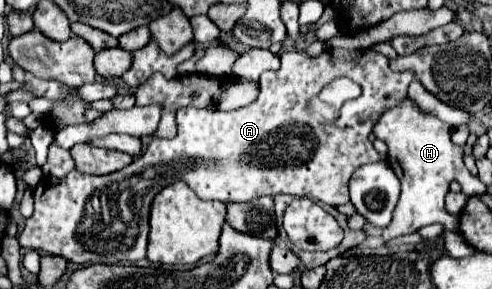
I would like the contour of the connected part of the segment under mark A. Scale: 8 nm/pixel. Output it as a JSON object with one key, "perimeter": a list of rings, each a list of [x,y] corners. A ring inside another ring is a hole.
{"perimeter":[[[367,47],[367,49],[357,49],[357,51],[345,51],[345,49],[325,49],[321,55],[317,57],[311,57],[307,55],[305,51],[293,51],[293,53],[281,53],[281,67],[277,71],[265,71],[259,79],[259,87],[261,87],[261,93],[257,97],[255,103],[247,105],[247,107],[241,107],[237,111],[221,111],[221,109],[195,109],[195,107],[183,107],[179,113],[177,113],[177,127],[179,127],[179,133],[177,137],[173,139],[153,139],[147,147],[147,151],[139,157],[133,159],[131,165],[111,173],[111,175],[105,175],[105,177],[95,177],[95,175],[83,175],[79,171],[71,171],[69,175],[57,179],[57,177],[43,177],[41,183],[33,189],[33,197],[35,197],[35,211],[33,215],[27,219],[27,225],[25,225],[23,231],[19,233],[17,241],[23,249],[41,249],[41,251],[47,251],[51,255],[61,255],[65,257],[67,261],[73,261],[73,263],[79,263],[79,265],[91,265],[91,263],[119,263],[119,265],[131,265],[139,259],[145,259],[145,251],[147,251],[147,235],[149,235],[149,229],[147,229],[147,217],[149,217],[149,207],[151,207],[151,201],[153,197],[163,189],[167,187],[169,183],[175,183],[175,181],[185,181],[189,183],[189,187],[201,197],[201,199],[217,199],[217,201],[223,201],[223,203],[247,203],[255,197],[263,197],[263,195],[269,195],[269,197],[275,197],[279,193],[287,193],[287,195],[297,195],[297,197],[311,197],[315,201],[323,201],[327,205],[343,205],[349,201],[349,179],[353,175],[355,169],[359,169],[361,165],[365,163],[373,163],[373,161],[381,161],[379,153],[375,151],[371,141],[369,141],[369,135],[373,133],[373,127],[379,120],[381,115],[385,111],[391,109],[394,106],[401,105],[405,99],[407,99],[407,87],[409,83],[413,81],[413,77],[409,73],[393,73],[389,69],[389,59],[385,55],[381,55],[379,51],[375,51],[373,47]],[[337,77],[349,77],[353,79],[355,83],[359,83],[359,87],[363,89],[361,97],[353,99],[351,103],[345,103],[345,119],[335,119],[335,121],[321,121],[319,119],[319,113],[311,111],[311,101],[313,97],[317,97],[321,93],[321,89],[335,81]],[[367,85],[381,85],[381,93],[377,93],[375,87],[367,87]]]}

